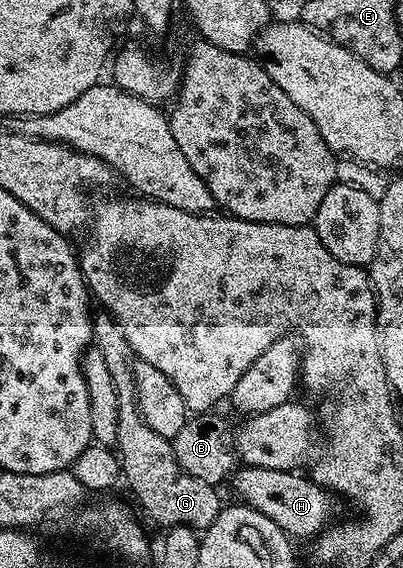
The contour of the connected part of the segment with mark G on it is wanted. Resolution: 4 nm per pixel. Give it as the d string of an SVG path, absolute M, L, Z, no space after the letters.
M97 314L93 317L93 344L101 351L107 367L111 370L111 378L115 378L115 390L119 398L119 434L115 451L121 457L121 474L123 477L124 487L129 487L133 491L135 499L141 503L146 514L150 516L157 524L162 524L162 529L168 530L177 526L187 526L194 530L204 530L209 528L215 518L219 518L223 507L223 501L217 497L218 489L207 482L199 482L199 478L191 478L175 462L175 454L170 437L163 434L155 434L137 409L137 395L135 394L135 382L133 381L133 365L135 357L131 346L127 342L127 334L123 334L123 326L115 322L113 317L108 314Z

